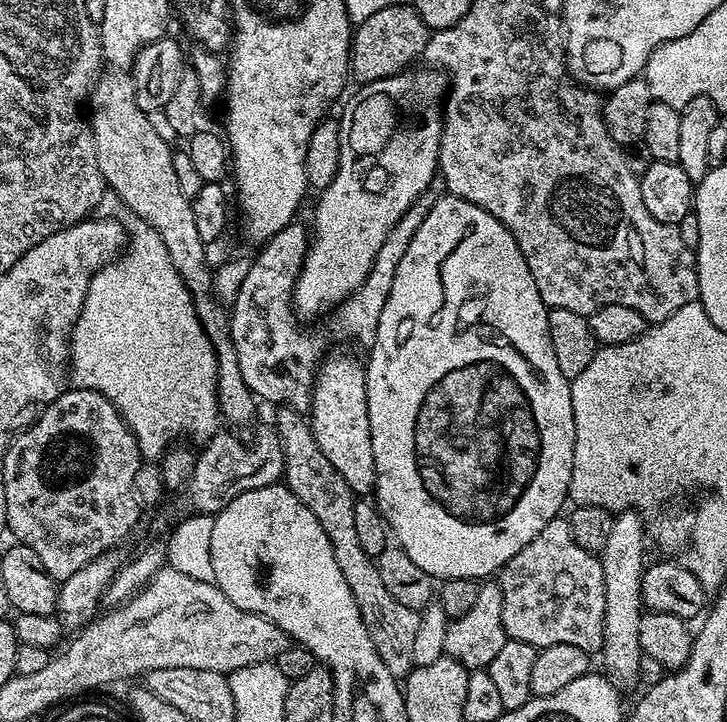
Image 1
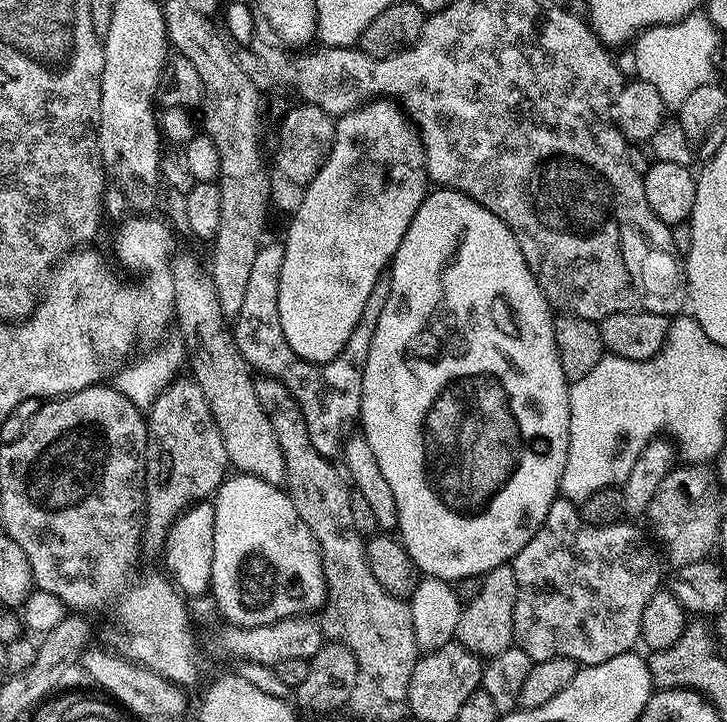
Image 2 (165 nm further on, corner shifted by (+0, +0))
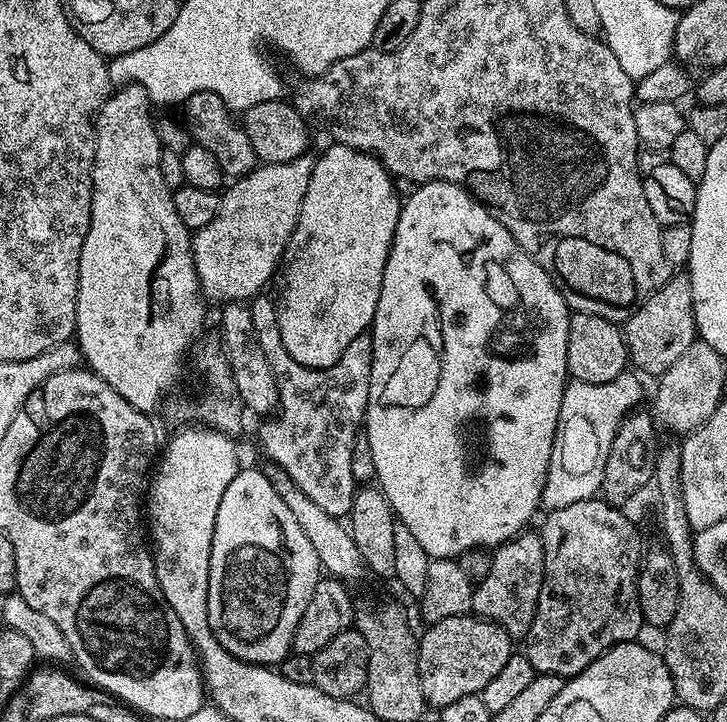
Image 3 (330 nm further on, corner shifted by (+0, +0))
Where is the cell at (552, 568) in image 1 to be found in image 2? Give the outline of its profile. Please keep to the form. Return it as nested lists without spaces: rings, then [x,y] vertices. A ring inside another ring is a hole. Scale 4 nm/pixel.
[[[557,498],[546,514],[544,525],[537,530],[534,538],[530,538],[530,542],[526,542],[526,546],[522,546],[516,559],[511,561],[514,574],[518,578],[518,602],[514,604],[514,644],[515,647],[526,650],[533,662],[546,658],[570,658],[578,666],[601,664],[610,658],[618,658],[618,654],[633,651],[637,647],[635,644],[641,643],[642,610],[646,610],[646,602],[650,602],[650,598],[661,587],[660,560],[656,557],[655,550],[648,545],[647,538],[634,525],[628,523],[592,524],[584,519],[583,511],[573,501]]]

